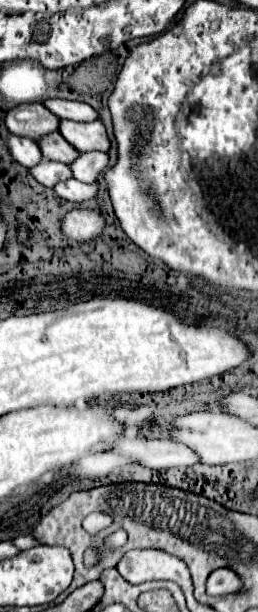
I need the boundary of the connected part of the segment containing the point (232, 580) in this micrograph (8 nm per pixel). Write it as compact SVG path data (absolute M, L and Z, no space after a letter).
M217 569L207 579L206 593L211 596L222 596L235 593L235 589L239 587L241 587L241 581L231 569Z

